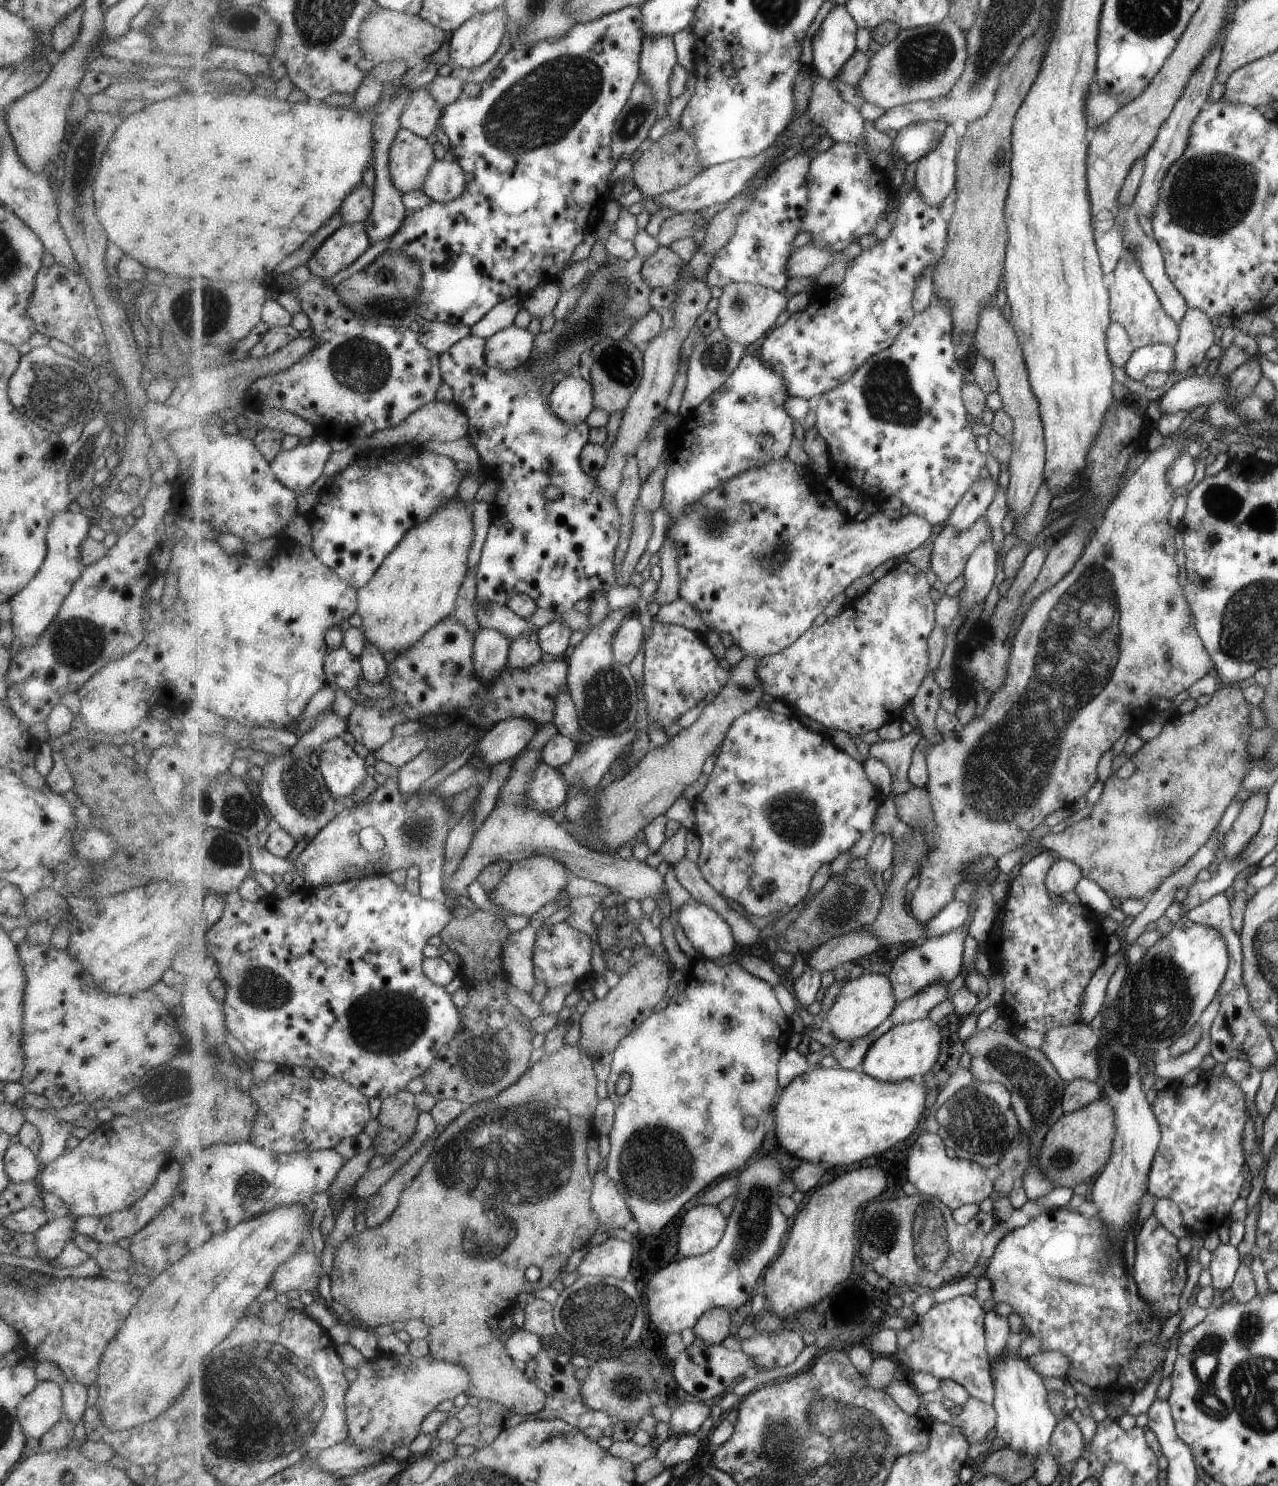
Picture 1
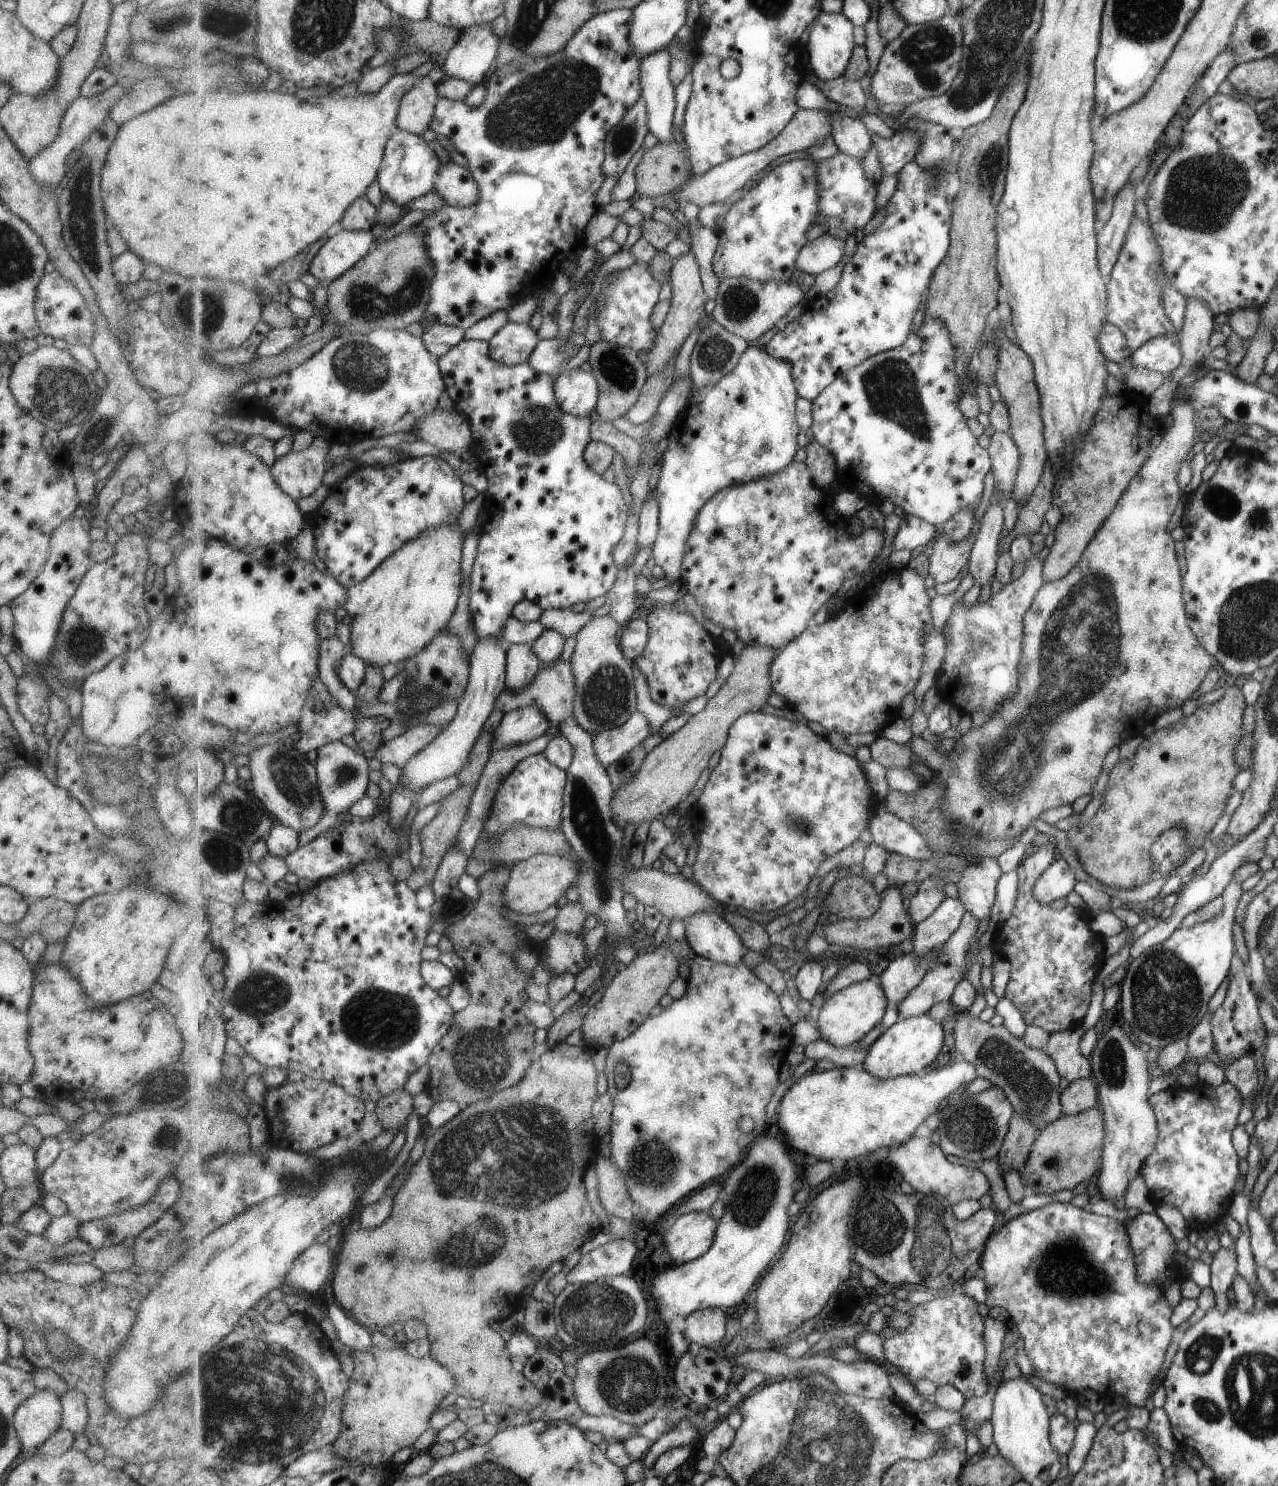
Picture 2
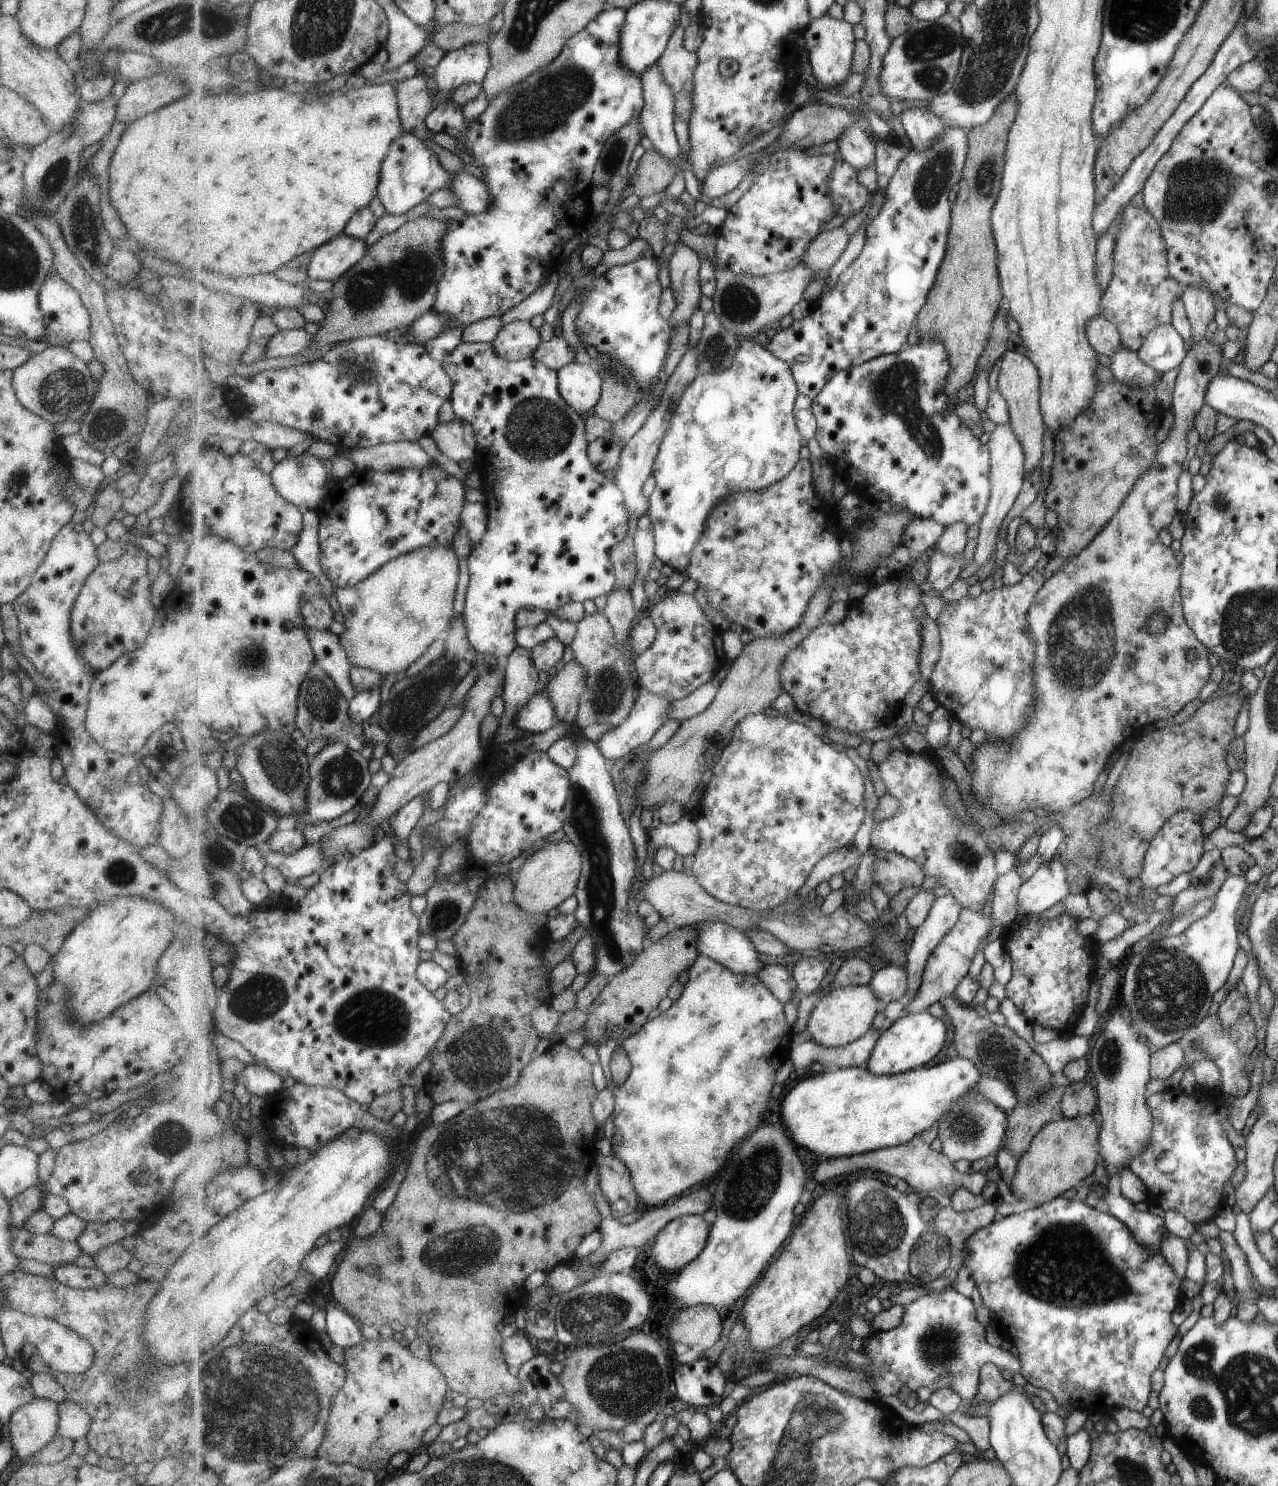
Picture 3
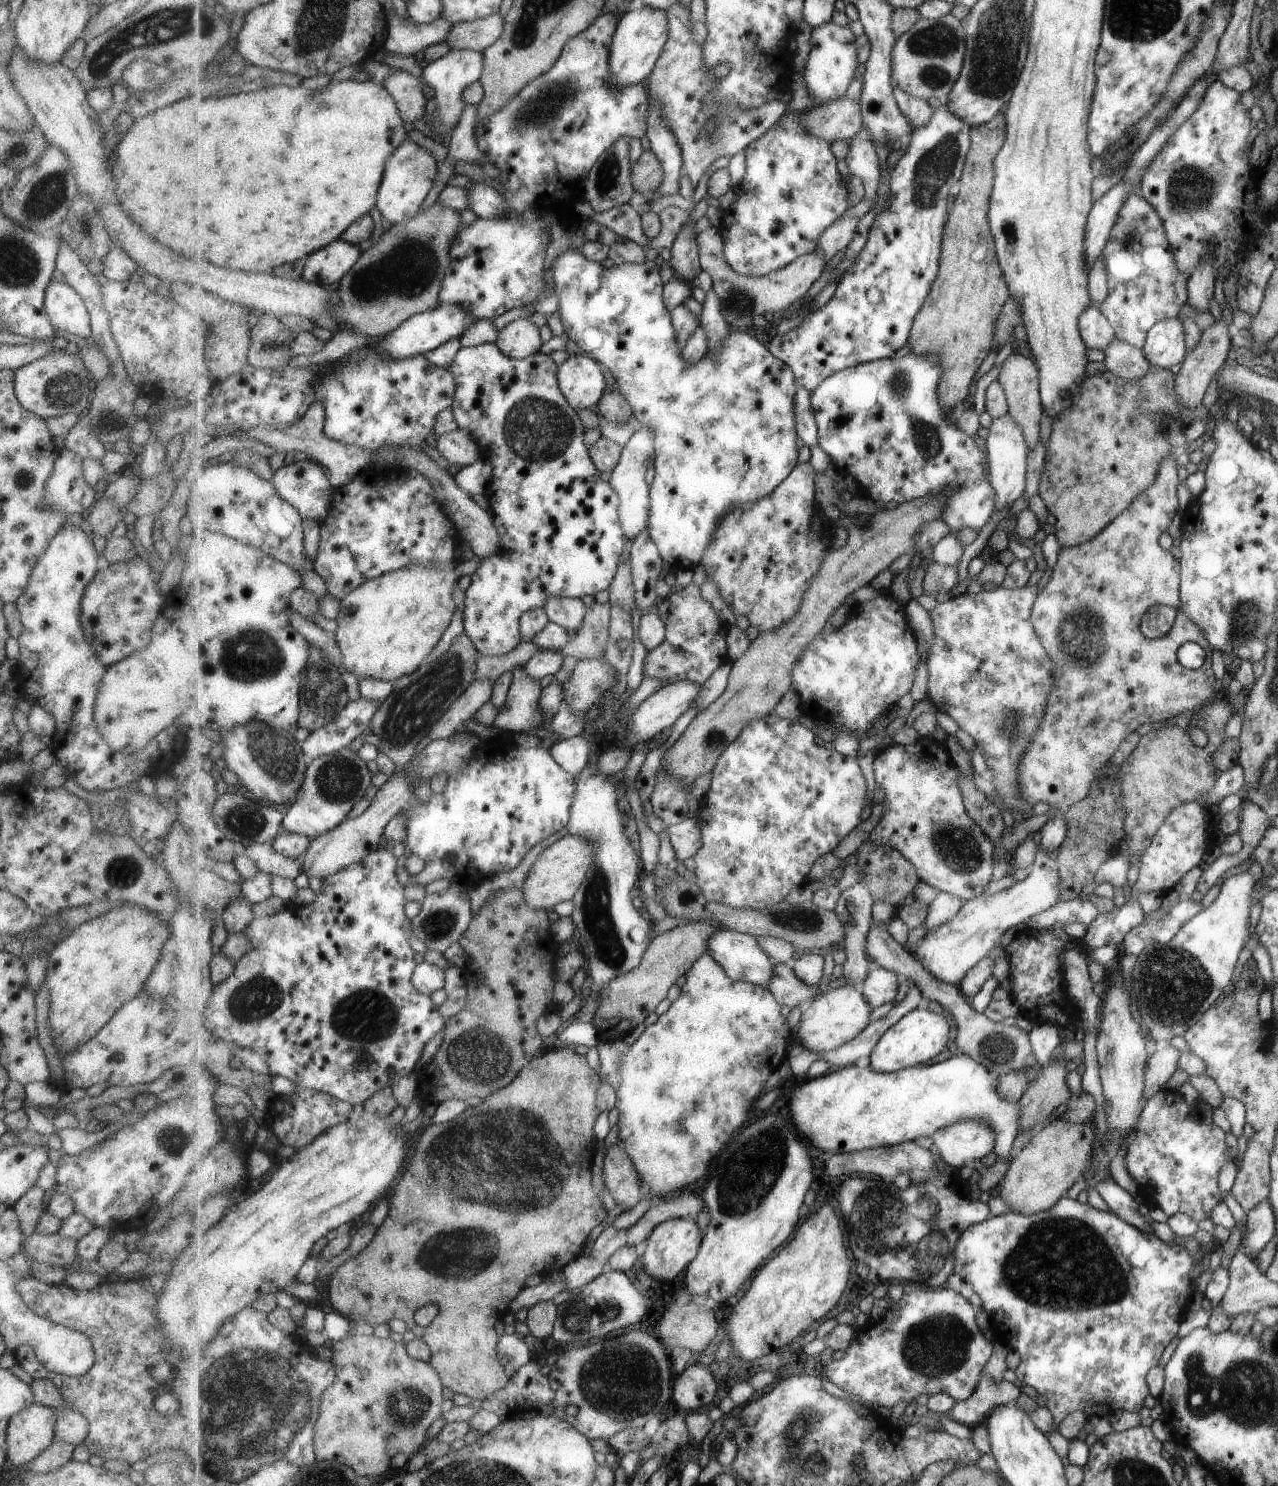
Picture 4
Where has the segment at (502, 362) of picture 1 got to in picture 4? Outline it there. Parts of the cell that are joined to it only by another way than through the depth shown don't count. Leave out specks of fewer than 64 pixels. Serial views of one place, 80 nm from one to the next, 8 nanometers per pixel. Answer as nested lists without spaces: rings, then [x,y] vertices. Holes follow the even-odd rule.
[[[524,318],[514,320],[500,330],[496,343],[501,352],[514,359],[524,359],[539,353],[544,345],[539,326]]]

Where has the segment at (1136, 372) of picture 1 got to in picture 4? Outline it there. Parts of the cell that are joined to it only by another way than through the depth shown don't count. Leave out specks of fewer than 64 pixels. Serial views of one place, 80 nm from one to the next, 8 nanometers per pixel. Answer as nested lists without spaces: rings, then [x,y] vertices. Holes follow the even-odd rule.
[[[1178,318],[1156,322],[1145,337],[1141,350],[1150,365],[1169,369],[1187,355],[1185,336]]]

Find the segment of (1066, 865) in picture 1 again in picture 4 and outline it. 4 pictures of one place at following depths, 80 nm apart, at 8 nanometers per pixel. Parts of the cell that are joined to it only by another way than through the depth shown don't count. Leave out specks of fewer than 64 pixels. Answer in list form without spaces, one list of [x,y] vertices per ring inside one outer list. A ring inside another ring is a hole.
[[[1038,848],[1026,878],[989,897],[983,895],[965,902],[948,923],[927,932],[917,942],[915,956],[933,976],[959,987],[967,973],[995,948],[1002,932],[1058,902],[1060,888],[1057,883],[1057,865],[1053,860]]]

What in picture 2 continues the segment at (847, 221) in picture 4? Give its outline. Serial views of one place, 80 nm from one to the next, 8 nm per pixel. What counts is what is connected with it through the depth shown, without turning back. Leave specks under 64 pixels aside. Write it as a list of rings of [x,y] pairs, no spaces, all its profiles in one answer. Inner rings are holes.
[[[821,235],[808,242],[799,253],[796,270],[817,276],[840,263],[845,254],[845,241]]]

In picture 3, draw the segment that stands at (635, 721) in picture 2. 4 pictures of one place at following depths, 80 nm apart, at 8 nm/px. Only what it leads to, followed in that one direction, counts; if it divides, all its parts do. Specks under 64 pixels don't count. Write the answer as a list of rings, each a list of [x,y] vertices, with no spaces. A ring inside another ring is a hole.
[[[641,691],[635,702],[635,706],[632,708],[631,714],[627,717],[627,720],[614,727],[610,731],[606,732],[596,743],[604,754],[604,757],[610,762],[614,762],[618,758],[625,756],[631,750],[647,744],[659,730],[661,724],[665,724],[667,716],[665,710],[671,706],[671,703],[667,697],[663,695],[656,695],[655,693],[649,693],[647,691]]]

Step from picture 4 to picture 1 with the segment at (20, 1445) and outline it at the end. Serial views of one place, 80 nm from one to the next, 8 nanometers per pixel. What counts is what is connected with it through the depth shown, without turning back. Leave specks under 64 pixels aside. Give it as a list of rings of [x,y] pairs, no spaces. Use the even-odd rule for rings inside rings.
[[[39,1381],[16,1406],[17,1420],[27,1440],[39,1440],[62,1414],[62,1392],[53,1381]]]

